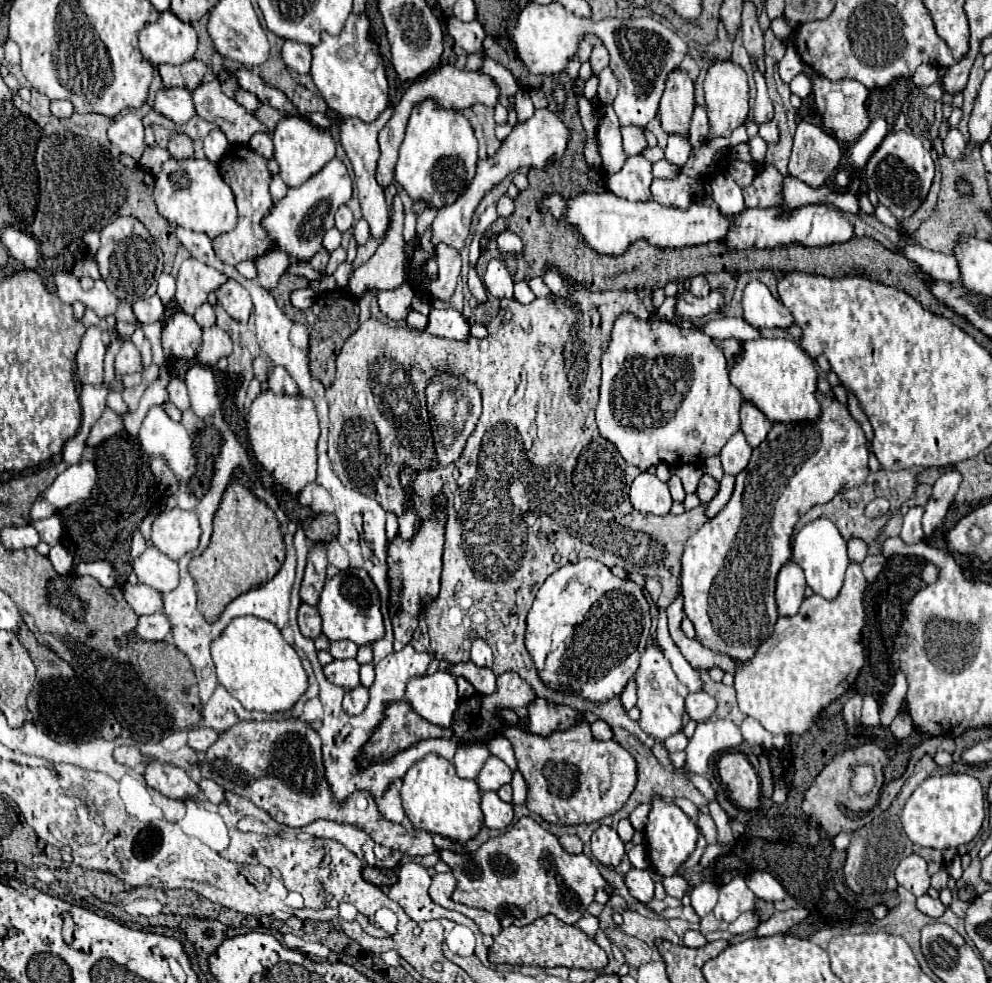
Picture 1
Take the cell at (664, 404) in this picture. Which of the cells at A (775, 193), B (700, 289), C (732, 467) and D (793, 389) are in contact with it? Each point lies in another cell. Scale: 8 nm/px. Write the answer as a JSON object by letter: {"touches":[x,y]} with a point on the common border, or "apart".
{"A":"apart","B":"apart","C":{"touches":[727,441]},"D":{"touches":[733,384]}}

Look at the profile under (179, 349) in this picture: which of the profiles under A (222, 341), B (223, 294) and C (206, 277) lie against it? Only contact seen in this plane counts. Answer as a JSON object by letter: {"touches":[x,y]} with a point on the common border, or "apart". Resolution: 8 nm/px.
{"A":{"touches":[201,343]},"B":"apart","C":{"touches":[187,313]}}

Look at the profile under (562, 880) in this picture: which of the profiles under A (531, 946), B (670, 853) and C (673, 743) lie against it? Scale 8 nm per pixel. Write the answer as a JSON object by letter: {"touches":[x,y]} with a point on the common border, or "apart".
{"A":{"touches":[545,916]},"B":"apart","C":"apart"}

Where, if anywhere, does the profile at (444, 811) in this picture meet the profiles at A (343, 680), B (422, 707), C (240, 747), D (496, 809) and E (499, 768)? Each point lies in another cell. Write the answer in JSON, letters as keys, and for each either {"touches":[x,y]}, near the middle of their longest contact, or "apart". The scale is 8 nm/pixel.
{"A":"apart","B":"apart","C":{"touches":[419,828]},"D":{"touches":[481,809]},"E":{"touches":[478,785]}}

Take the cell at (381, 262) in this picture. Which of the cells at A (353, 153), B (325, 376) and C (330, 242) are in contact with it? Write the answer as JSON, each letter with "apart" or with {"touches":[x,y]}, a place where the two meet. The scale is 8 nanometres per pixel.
{"A":{"touches":[388,226]},"B":{"touches":[351,293]},"C":"apart"}

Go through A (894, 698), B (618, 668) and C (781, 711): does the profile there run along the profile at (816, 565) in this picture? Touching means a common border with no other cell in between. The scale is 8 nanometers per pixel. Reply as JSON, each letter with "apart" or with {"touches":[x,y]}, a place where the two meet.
{"A":"apart","B":"apart","C":{"touches":[840,588]}}

